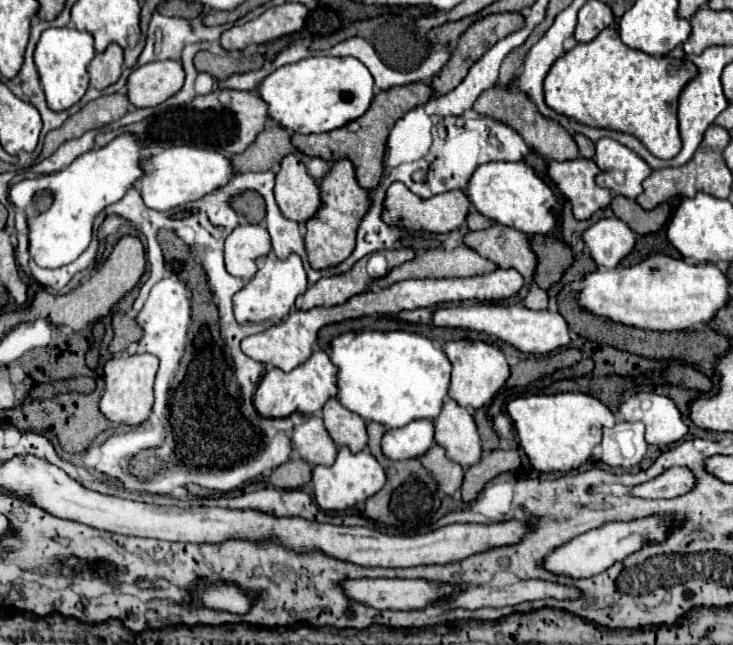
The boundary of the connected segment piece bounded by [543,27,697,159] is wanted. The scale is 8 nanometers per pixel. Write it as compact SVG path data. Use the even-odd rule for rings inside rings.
M607 27L603 29L593 41L589 43L577 43L577 47L565 55L561 55L549 69L543 91L545 91L545 103L579 123L591 125L591 127L605 127L621 133L635 135L655 157L659 159L673 159L681 151L681 137L679 137L679 121L677 121L677 103L683 87L687 81L691 81L697 75L697 67L691 61L675 61L679 65L677 75L669 75L667 67L671 65L669 57L659 55L647 55L643 51L635 51L627 47L621 39L617 29Z

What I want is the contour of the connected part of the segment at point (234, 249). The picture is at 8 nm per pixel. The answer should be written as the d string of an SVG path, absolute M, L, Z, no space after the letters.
M237 225L225 241L225 269L241 279L251 279L257 271L255 259L271 251L271 239L263 225Z

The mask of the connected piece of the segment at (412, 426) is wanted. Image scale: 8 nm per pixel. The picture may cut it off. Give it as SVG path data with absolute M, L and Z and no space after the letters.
M415 419L405 427L389 429L381 441L383 455L393 461L421 457L423 453L429 451L431 445L433 445L433 421L429 419Z

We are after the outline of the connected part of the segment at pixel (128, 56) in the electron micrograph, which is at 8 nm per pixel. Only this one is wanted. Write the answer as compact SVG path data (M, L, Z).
M145 33L139 37L139 43L137 43L135 47L127 47L127 49L125 49L125 67L129 67L129 69L135 67L137 57L141 55L143 47L145 47Z

